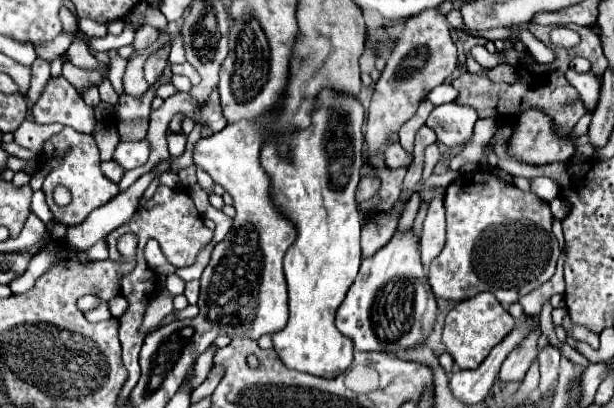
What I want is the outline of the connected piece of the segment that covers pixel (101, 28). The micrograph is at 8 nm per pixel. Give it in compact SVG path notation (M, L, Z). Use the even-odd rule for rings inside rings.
M79 19L81 25L81 31L89 37L103 37L107 35L107 25L105 23L97 23L97 21L91 21L91 19Z

